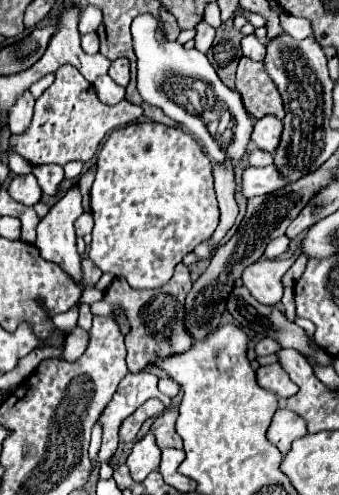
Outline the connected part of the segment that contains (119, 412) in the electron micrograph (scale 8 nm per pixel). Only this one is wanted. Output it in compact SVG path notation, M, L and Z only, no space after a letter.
M142 371L142 373L128 373L128 375L120 381L120 385L118 385L118 389L116 389L112 401L106 405L106 409L104 409L102 415L98 417L98 425L102 427L102 447L100 447L100 453L98 453L98 457L100 457L100 477L102 477L102 479L112 477L110 459L112 459L116 447L118 447L118 427L122 425L122 421L124 421L134 409L138 409L144 401L148 401L150 397L158 397L166 408L170 405L172 399L166 395L162 395L162 393L158 391L158 387L156 387L156 383L158 383L158 377L152 375L152 373L148 373L148 371Z

